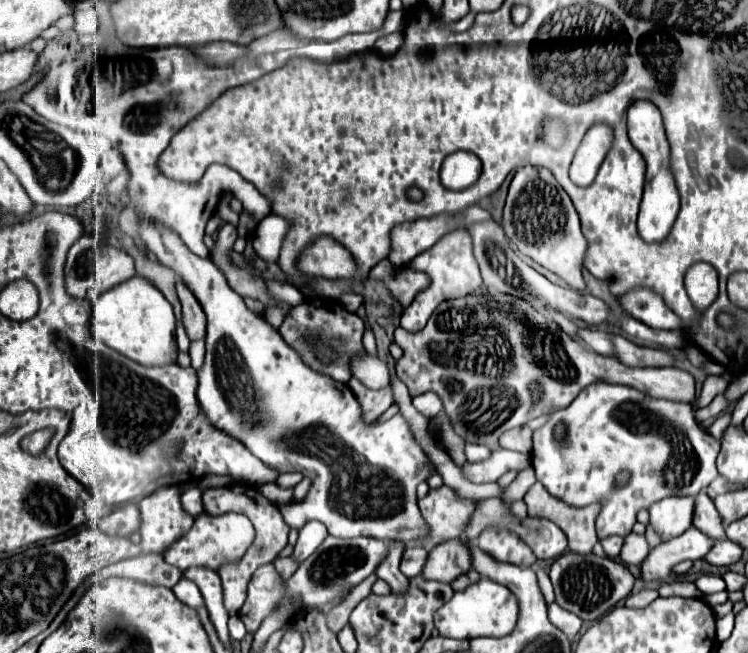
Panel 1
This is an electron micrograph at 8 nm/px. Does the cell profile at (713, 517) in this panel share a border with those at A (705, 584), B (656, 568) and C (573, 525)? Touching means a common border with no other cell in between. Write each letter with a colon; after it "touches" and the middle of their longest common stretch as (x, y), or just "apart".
A: apart
B: touches (703, 533)
C: apart

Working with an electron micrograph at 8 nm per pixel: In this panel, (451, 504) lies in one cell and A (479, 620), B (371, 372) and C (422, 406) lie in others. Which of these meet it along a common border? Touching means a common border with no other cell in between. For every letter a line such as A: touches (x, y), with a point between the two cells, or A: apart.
A: apart
B: apart
C: apart

